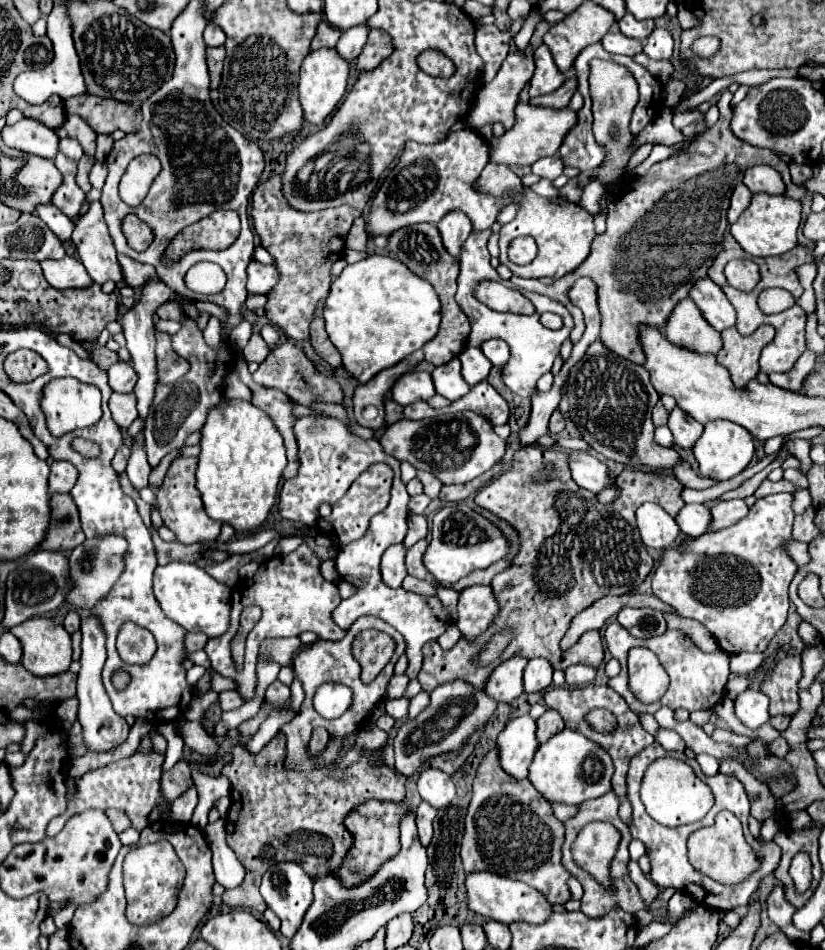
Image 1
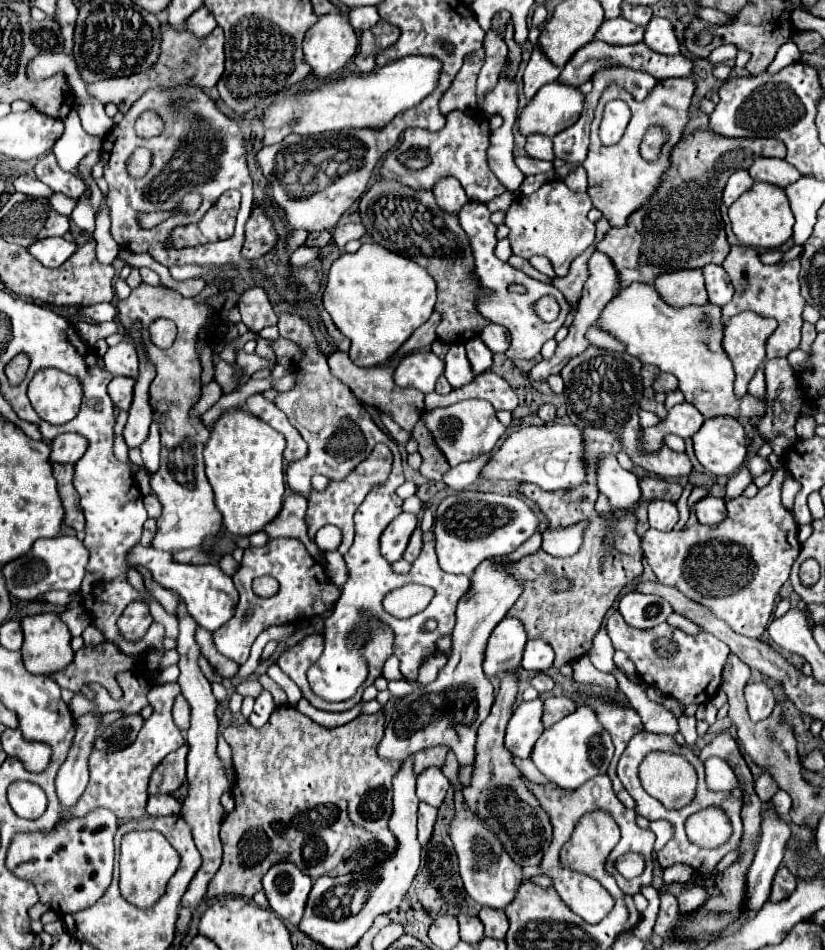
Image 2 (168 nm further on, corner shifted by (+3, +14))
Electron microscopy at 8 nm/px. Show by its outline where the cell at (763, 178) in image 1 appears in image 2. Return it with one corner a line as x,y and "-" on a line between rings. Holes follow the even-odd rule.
757,158
749,168
749,174
755,182
769,182
779,188
785,188
801,178
799,170
779,158

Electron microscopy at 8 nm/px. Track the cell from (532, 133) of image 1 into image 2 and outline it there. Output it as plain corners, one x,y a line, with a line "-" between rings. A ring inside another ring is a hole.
551,82
547,86
543,86
539,90
539,94
535,94
535,98
527,104
527,108
521,114
521,120
519,120
521,134
529,136
529,134
539,132
539,134
553,138
555,134
559,134
561,130
569,128
571,124
575,124
579,120
581,110
583,110
583,100
585,100
585,94
579,88
559,84
559,82

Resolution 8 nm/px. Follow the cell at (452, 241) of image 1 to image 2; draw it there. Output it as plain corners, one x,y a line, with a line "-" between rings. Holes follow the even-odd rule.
447,176
439,184
435,184
433,186
433,194
435,194
437,204
445,212
459,212
463,208
463,204
469,202
463,186
455,178
451,178
451,176

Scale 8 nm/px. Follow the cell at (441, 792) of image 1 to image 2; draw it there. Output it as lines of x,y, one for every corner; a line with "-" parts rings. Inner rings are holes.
435,766
423,770
417,776
417,798
429,806
439,808
447,796
447,790
449,790
449,782
445,774

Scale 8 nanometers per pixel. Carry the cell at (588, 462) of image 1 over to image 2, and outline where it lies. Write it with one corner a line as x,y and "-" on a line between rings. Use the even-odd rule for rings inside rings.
603,456
597,470
599,492
605,494
615,510
635,510
641,500
639,478
621,468
615,456

